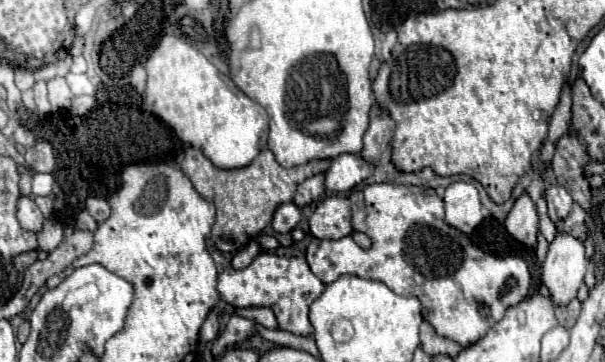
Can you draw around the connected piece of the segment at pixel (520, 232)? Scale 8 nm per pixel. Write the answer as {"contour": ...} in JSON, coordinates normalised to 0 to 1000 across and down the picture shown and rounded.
{"contour":[[[863,533],[846,583],[840,588],[836,610],[836,638],[860,671],[873,677],[873,682],[886,682],[886,638],[889,638],[889,594],[886,594],[886,572],[879,561],[879,550],[873,544],[873,533]]]}

